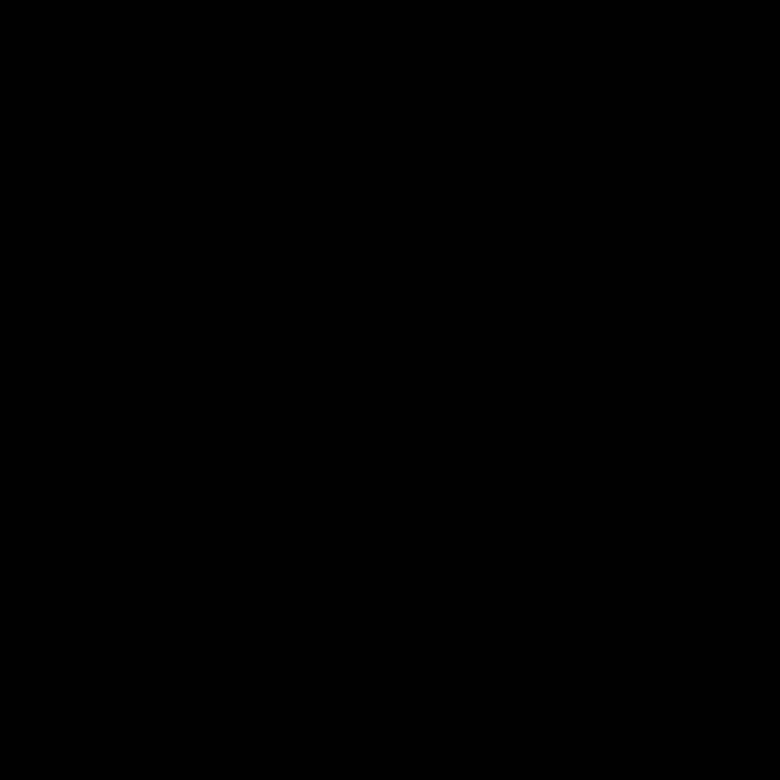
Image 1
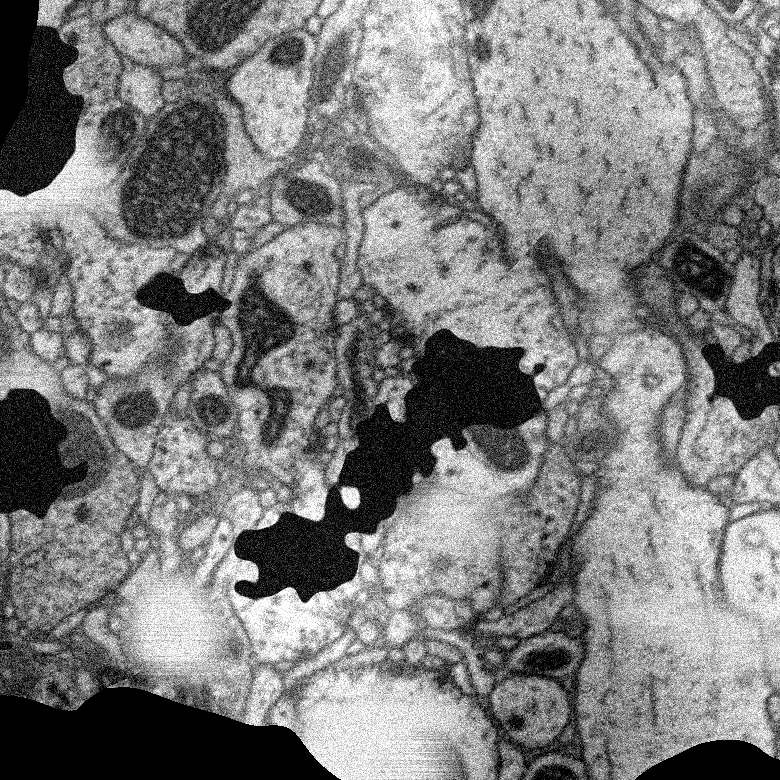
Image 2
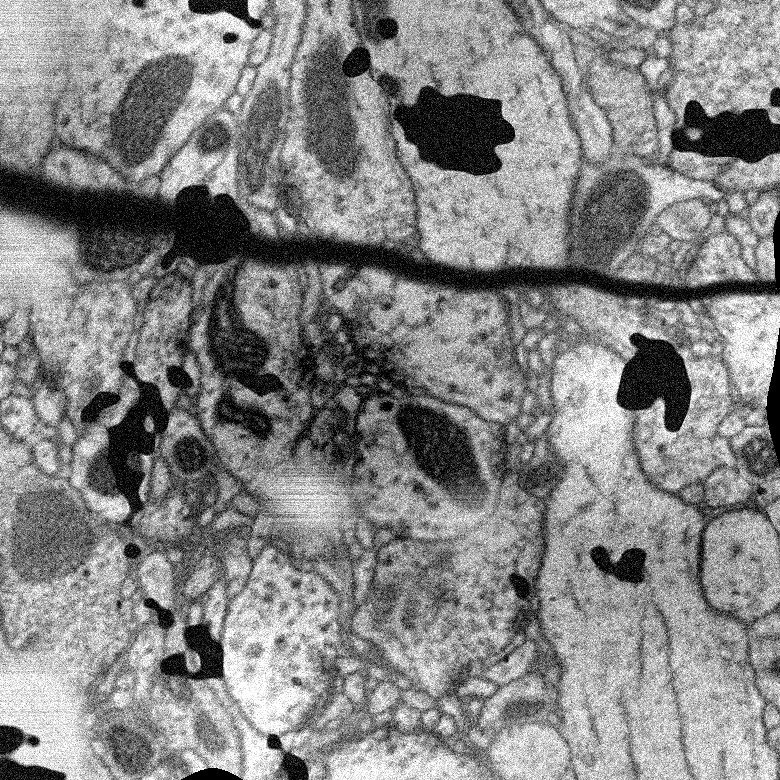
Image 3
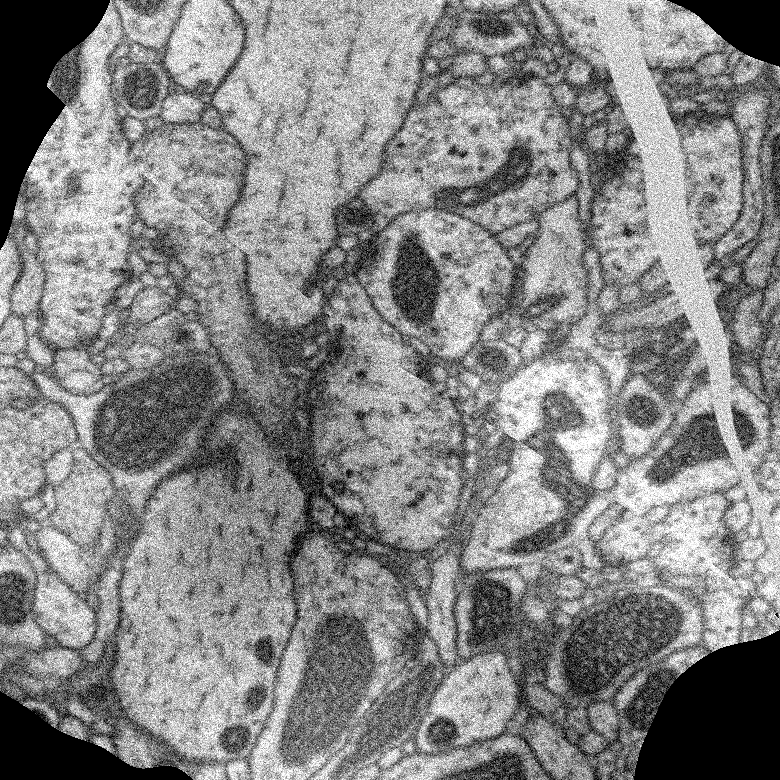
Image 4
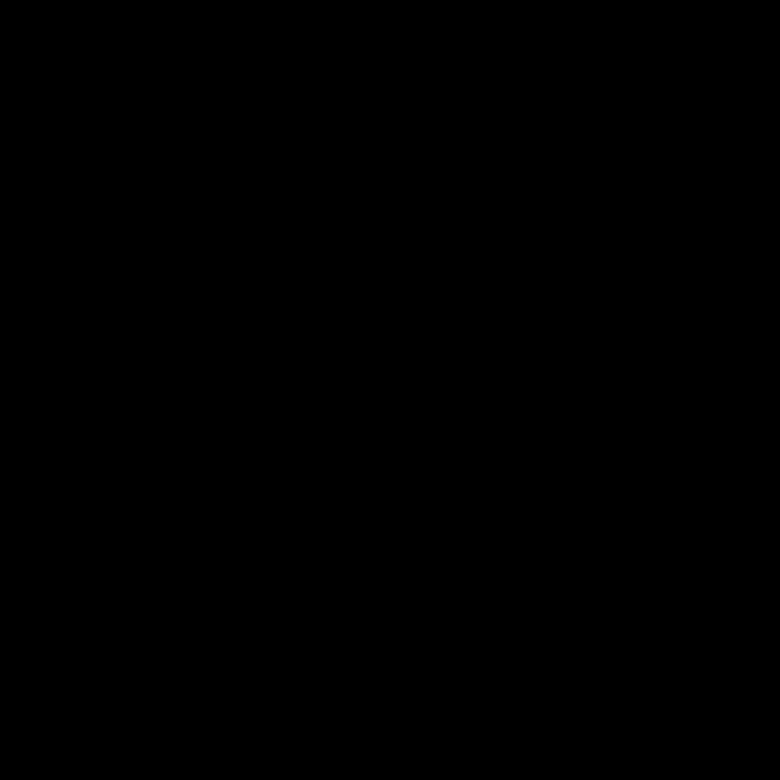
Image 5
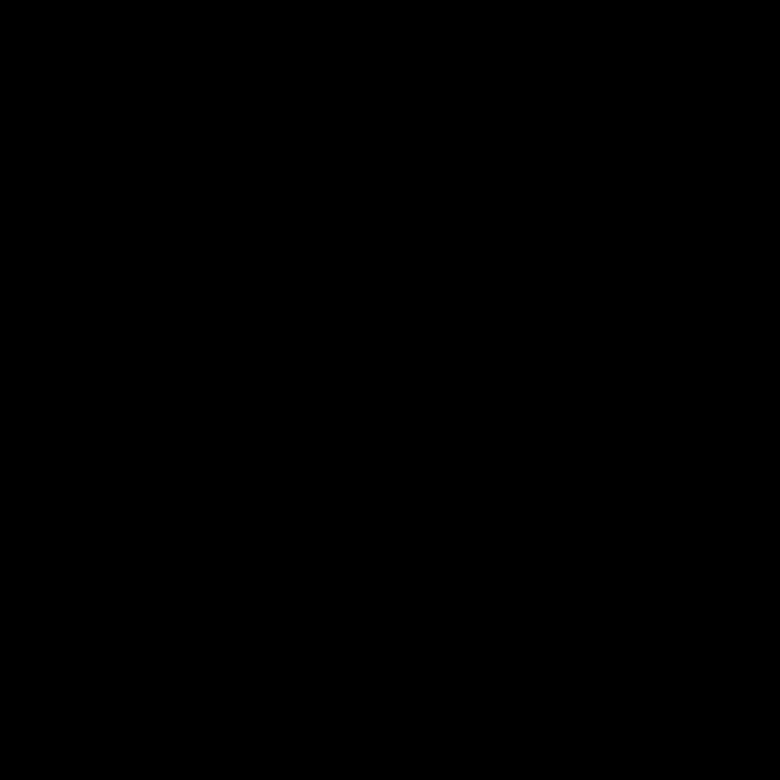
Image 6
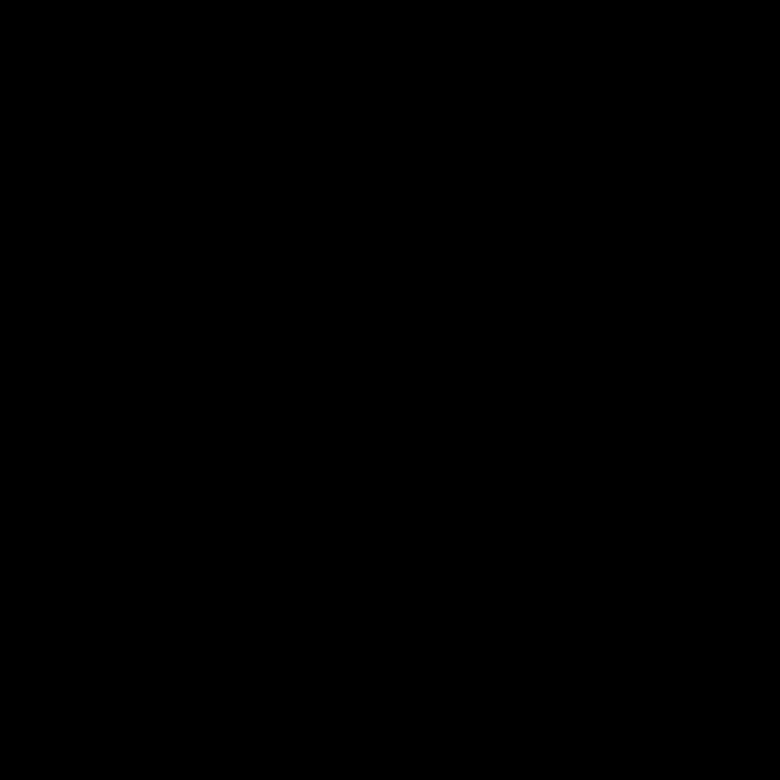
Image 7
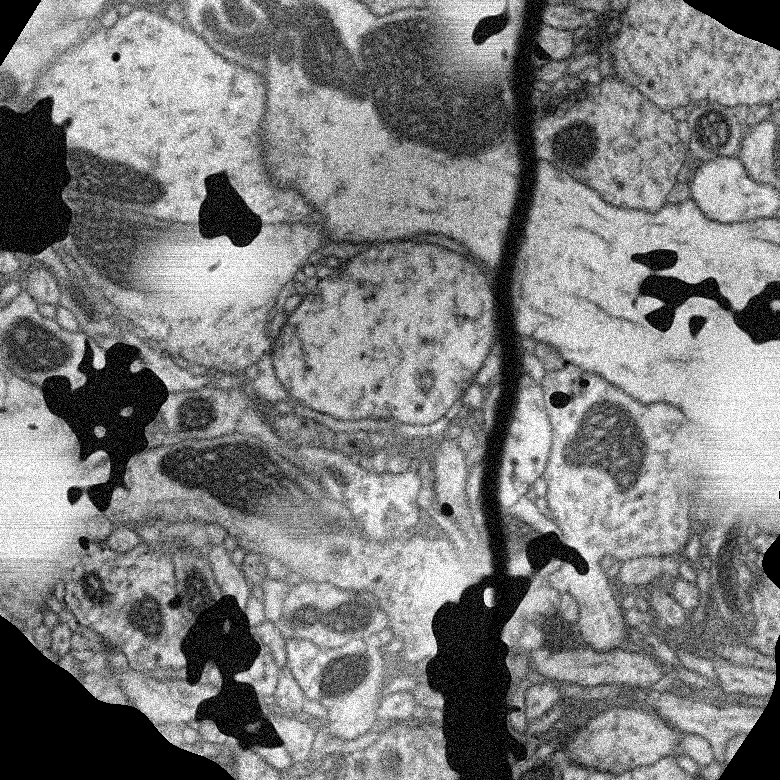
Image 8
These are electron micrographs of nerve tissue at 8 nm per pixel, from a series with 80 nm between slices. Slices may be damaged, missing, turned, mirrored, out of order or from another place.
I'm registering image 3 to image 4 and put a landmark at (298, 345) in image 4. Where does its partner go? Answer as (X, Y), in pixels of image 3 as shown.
(547, 332)

